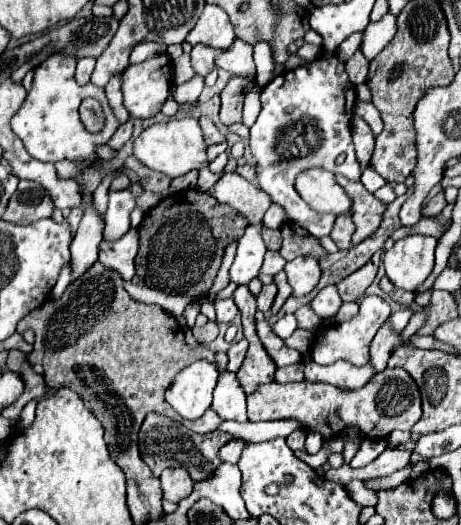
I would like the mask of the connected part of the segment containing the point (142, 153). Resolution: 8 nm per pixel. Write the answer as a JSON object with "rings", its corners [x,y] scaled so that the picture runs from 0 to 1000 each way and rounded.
{"rings":[[[403,223],[403,227],[373,227],[351,238],[330,238],[304,253],[304,261],[291,265],[291,299],[312,310],[325,322],[338,322],[347,330],[360,330],[369,341],[390,337],[408,330],[412,322],[445,322],[445,339],[436,339],[440,358],[434,364],[447,366],[486,333],[486,328],[464,331],[451,320],[447,307],[447,276],[438,265],[438,250],[425,227]]]}

